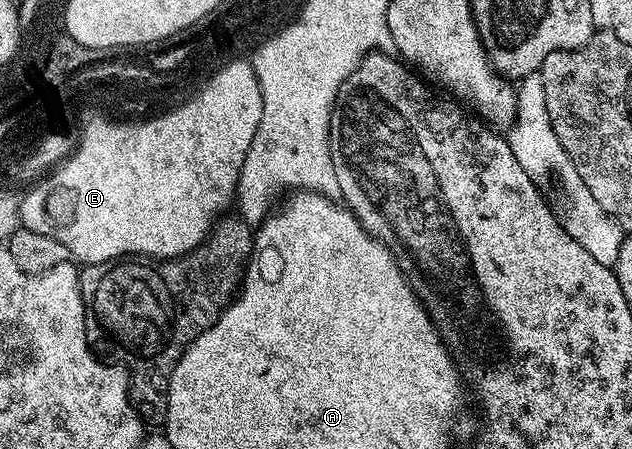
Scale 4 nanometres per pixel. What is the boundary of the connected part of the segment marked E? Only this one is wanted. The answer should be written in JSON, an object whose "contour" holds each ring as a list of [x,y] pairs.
{"contour":[[[233,66],[220,75],[208,90],[204,91],[199,102],[187,110],[180,111],[180,115],[174,115],[173,119],[160,119],[160,123],[124,123],[128,121],[105,121],[98,125],[84,127],[84,136],[80,144],[59,164],[47,177],[41,178],[31,188],[28,196],[20,199],[19,226],[25,231],[42,233],[42,237],[54,237],[54,241],[62,241],[66,245],[69,256],[81,264],[110,263],[121,257],[147,257],[149,259],[175,259],[178,255],[186,255],[199,247],[208,238],[213,223],[217,222],[221,213],[227,212],[233,206],[236,198],[236,186],[238,177],[242,173],[242,161],[246,161],[246,153],[250,149],[250,141],[254,141],[254,133],[258,129],[258,121],[261,120],[262,93],[258,85],[258,77],[254,71],[248,71],[248,67]]]}

